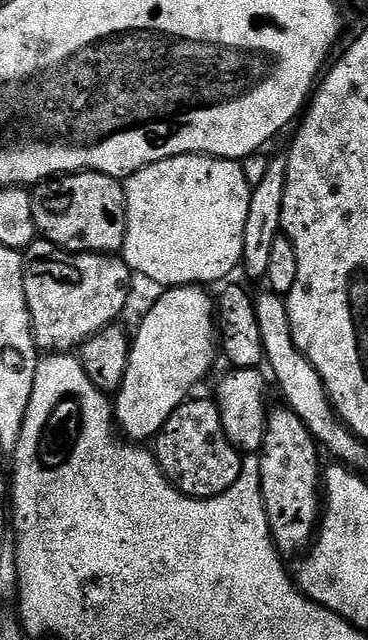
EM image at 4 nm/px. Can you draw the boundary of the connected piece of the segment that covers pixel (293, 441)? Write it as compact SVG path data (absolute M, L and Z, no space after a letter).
M286 405L272 410L267 417L267 432L263 450L258 456L261 469L261 489L271 538L280 556L299 557L310 548L321 518L320 448L309 429Z

